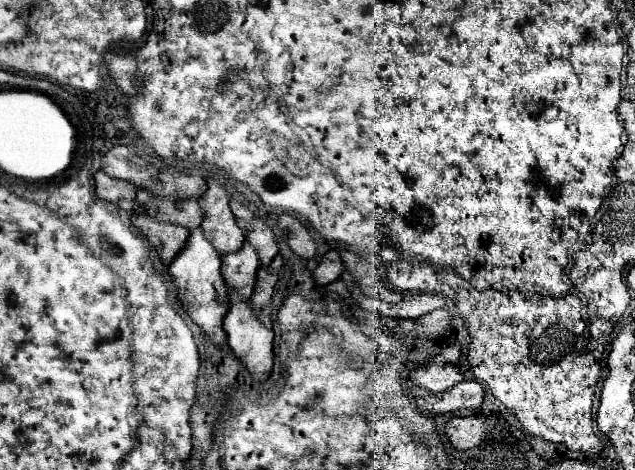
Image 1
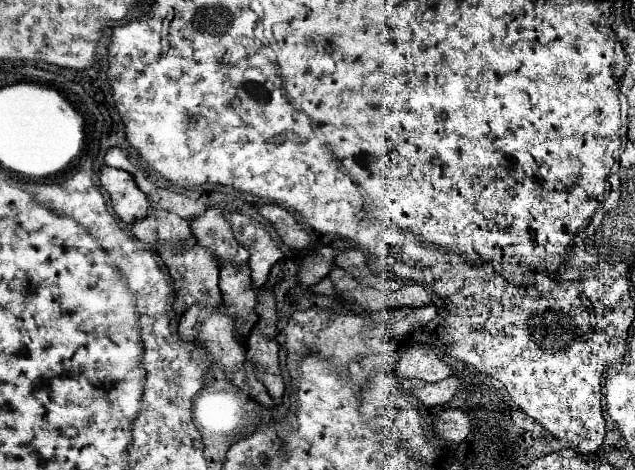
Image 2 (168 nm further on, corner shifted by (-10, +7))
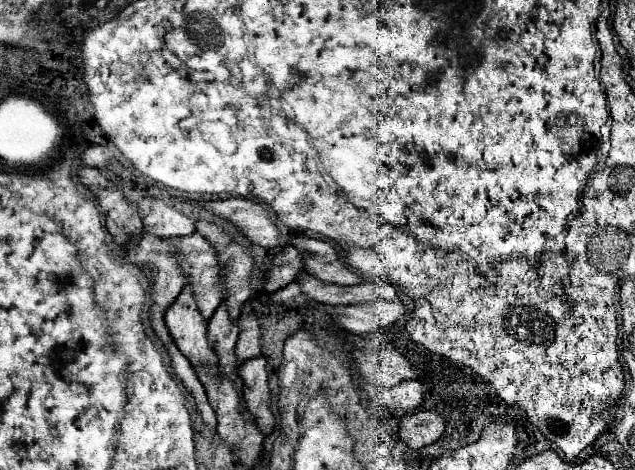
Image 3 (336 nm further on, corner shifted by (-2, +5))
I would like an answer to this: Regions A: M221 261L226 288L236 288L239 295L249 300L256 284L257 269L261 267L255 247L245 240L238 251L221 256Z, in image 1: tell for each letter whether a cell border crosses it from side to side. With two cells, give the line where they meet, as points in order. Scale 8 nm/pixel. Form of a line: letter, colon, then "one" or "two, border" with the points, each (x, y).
A: one

